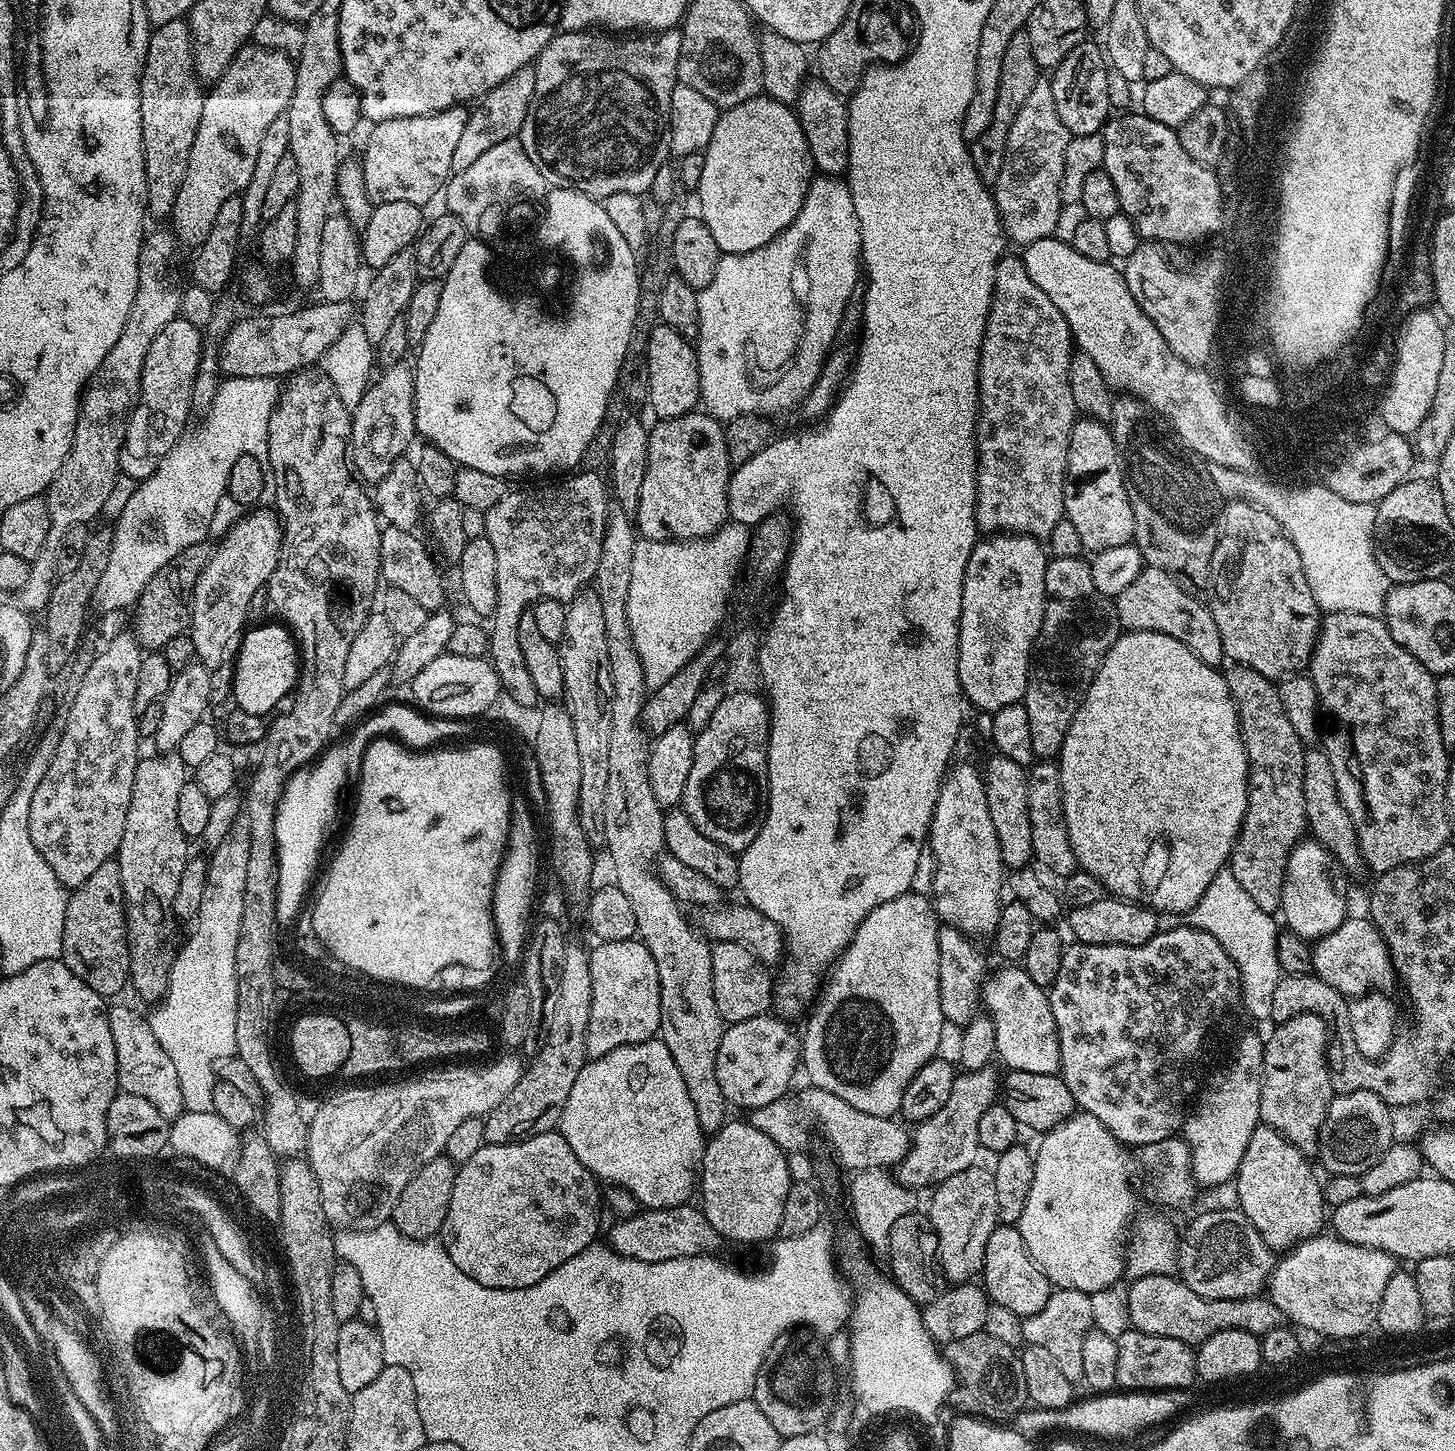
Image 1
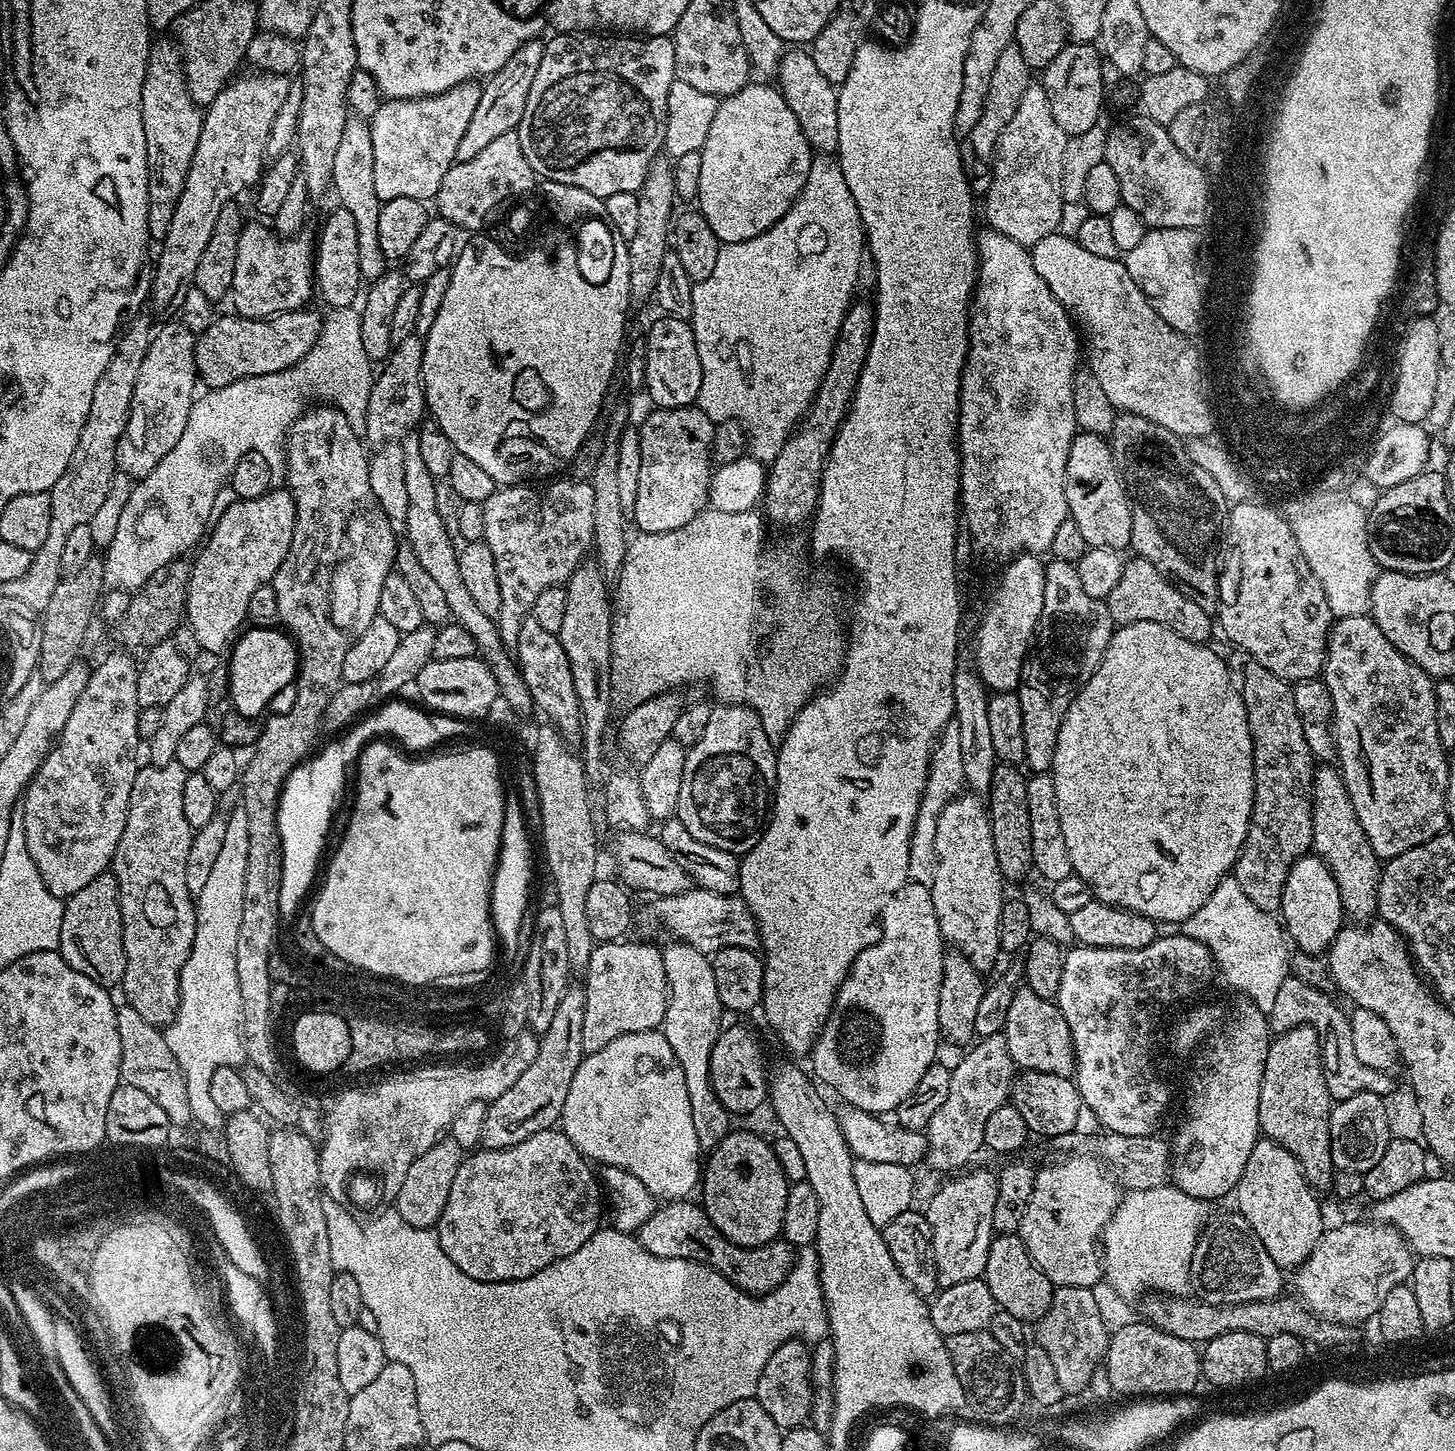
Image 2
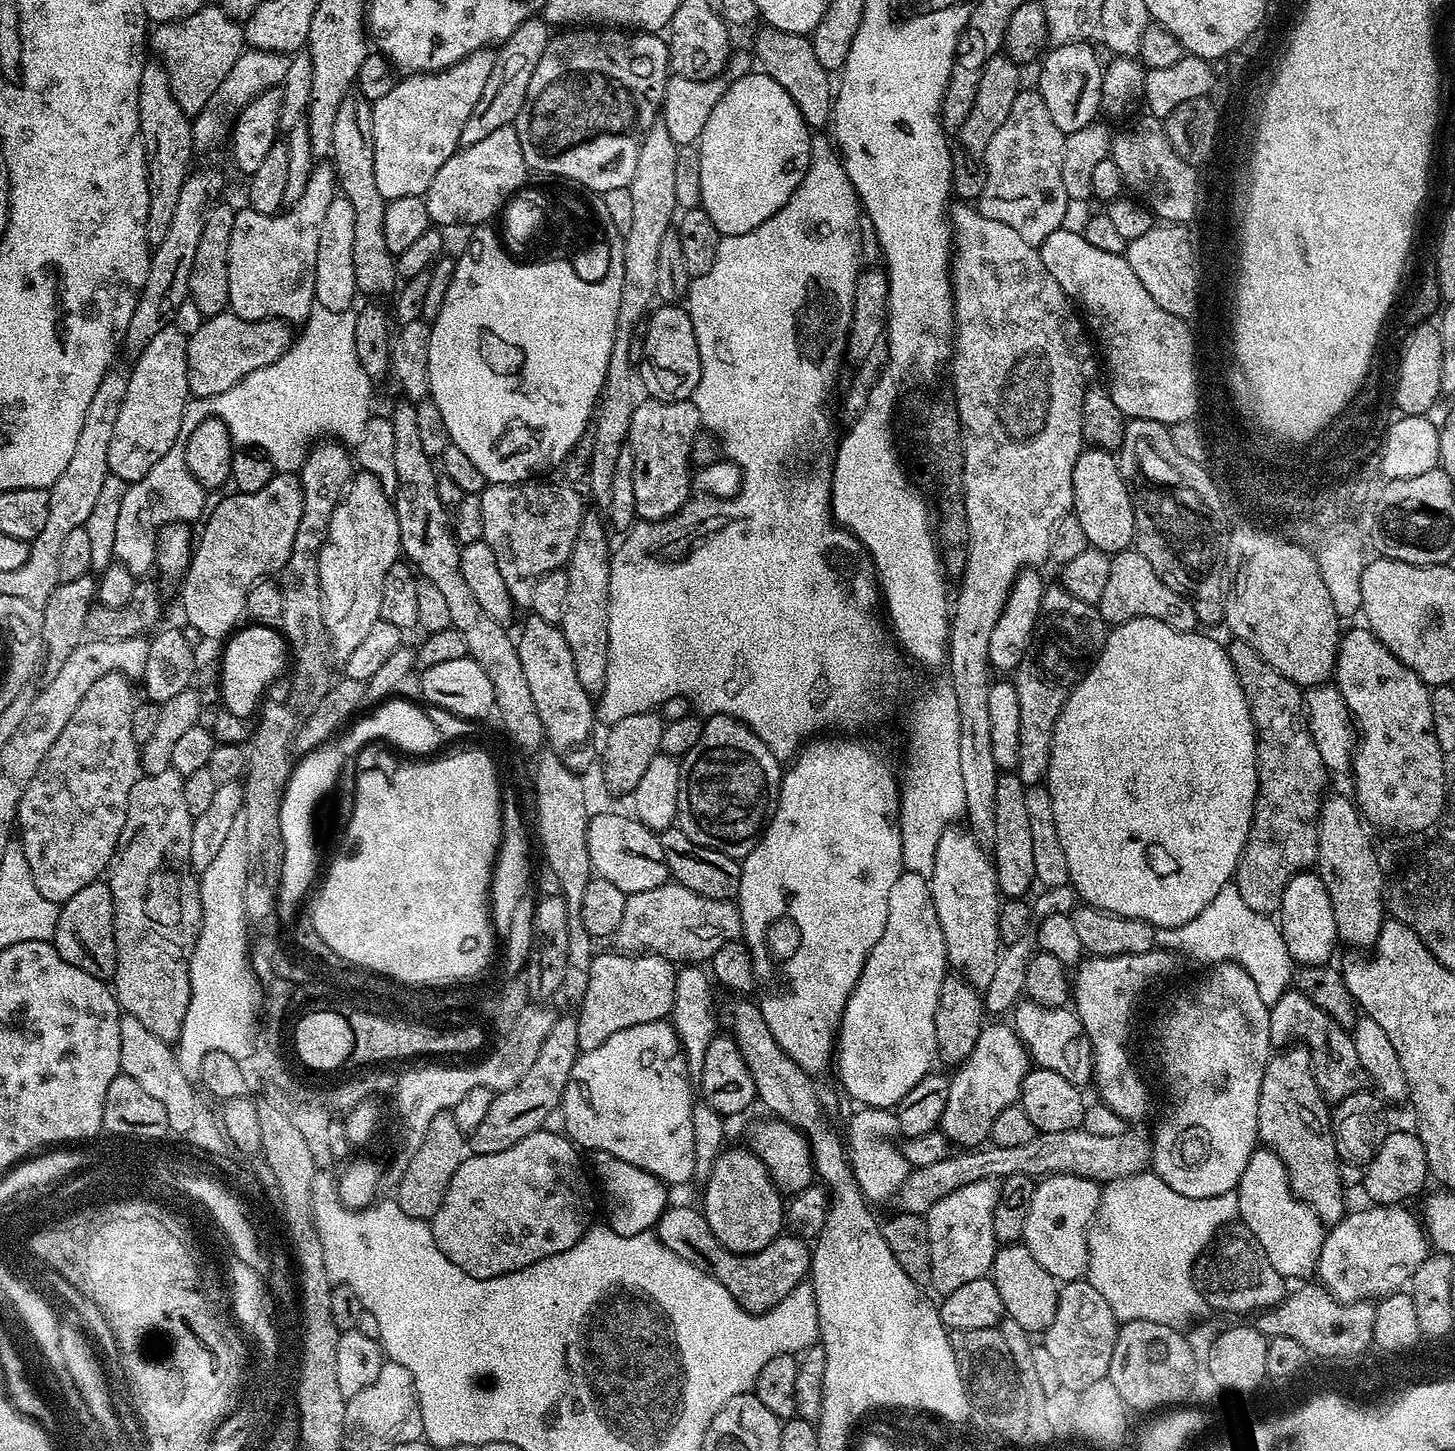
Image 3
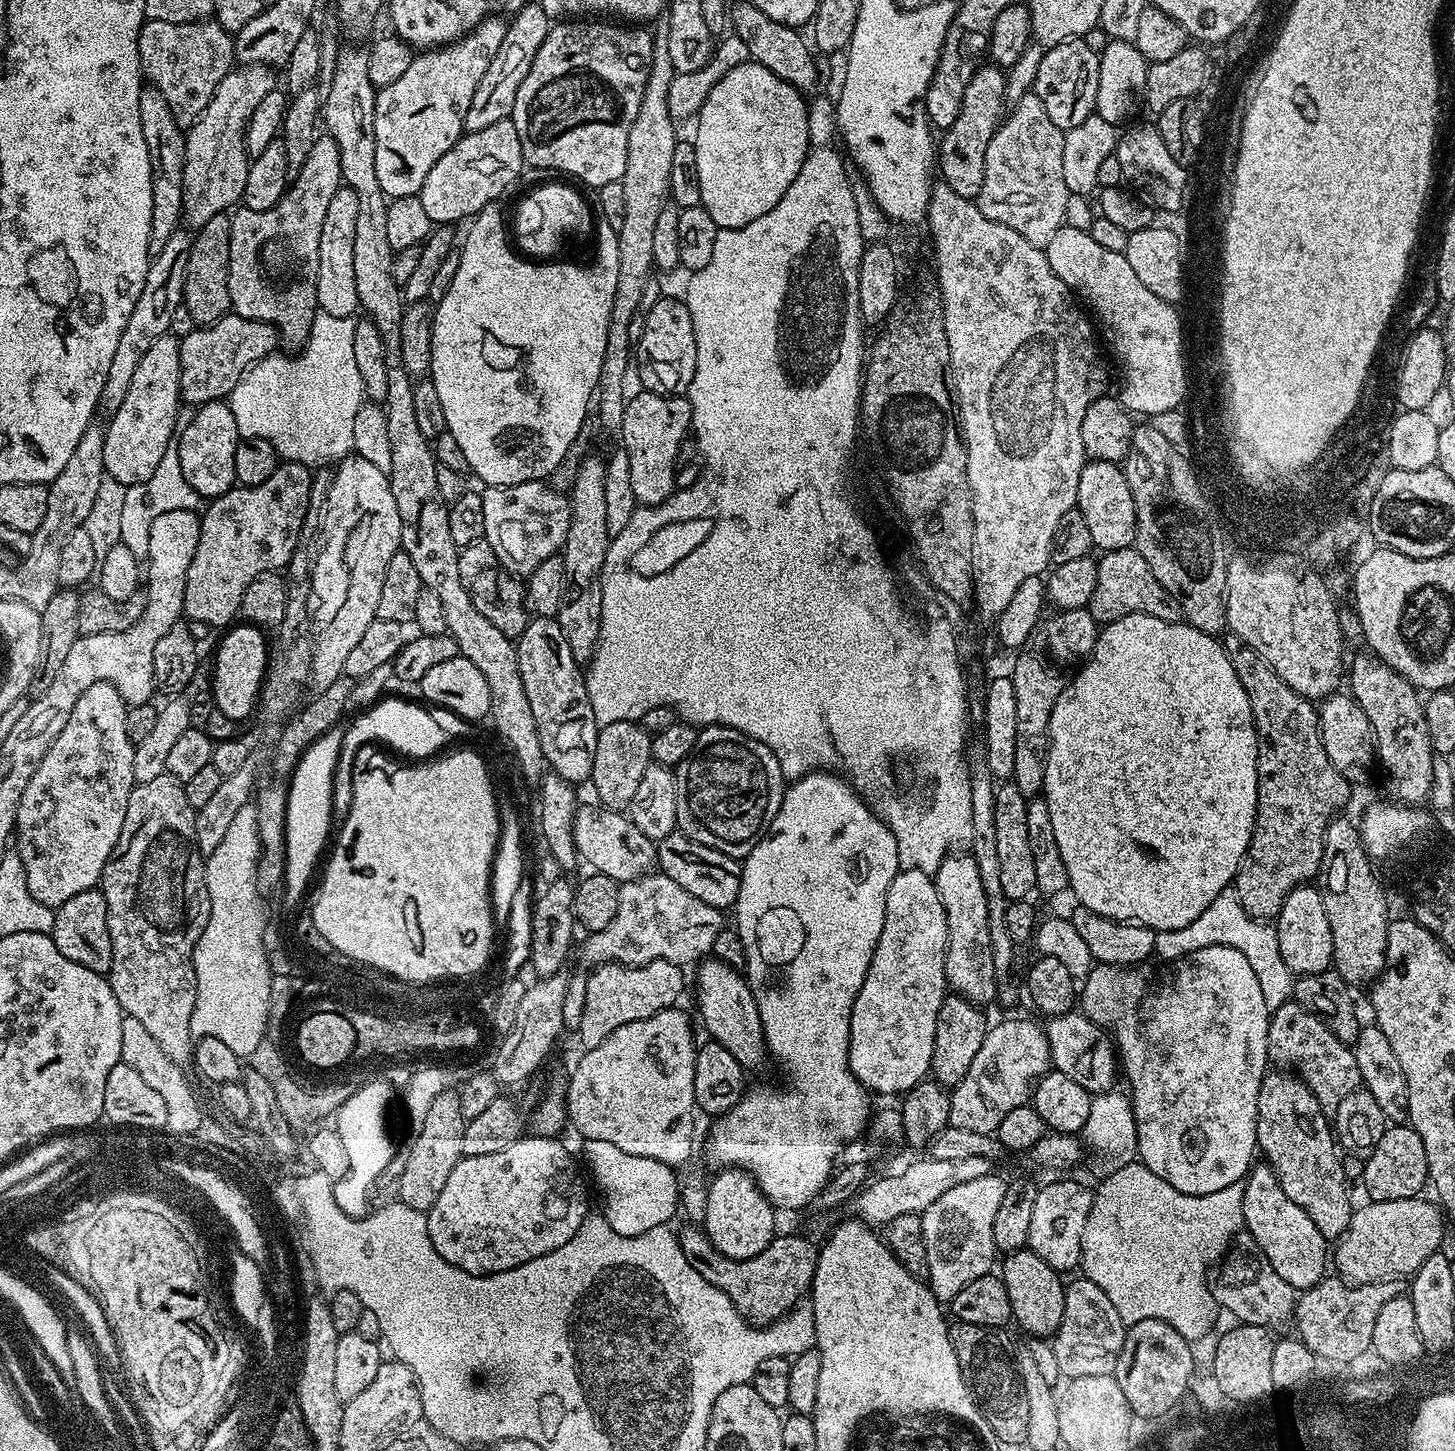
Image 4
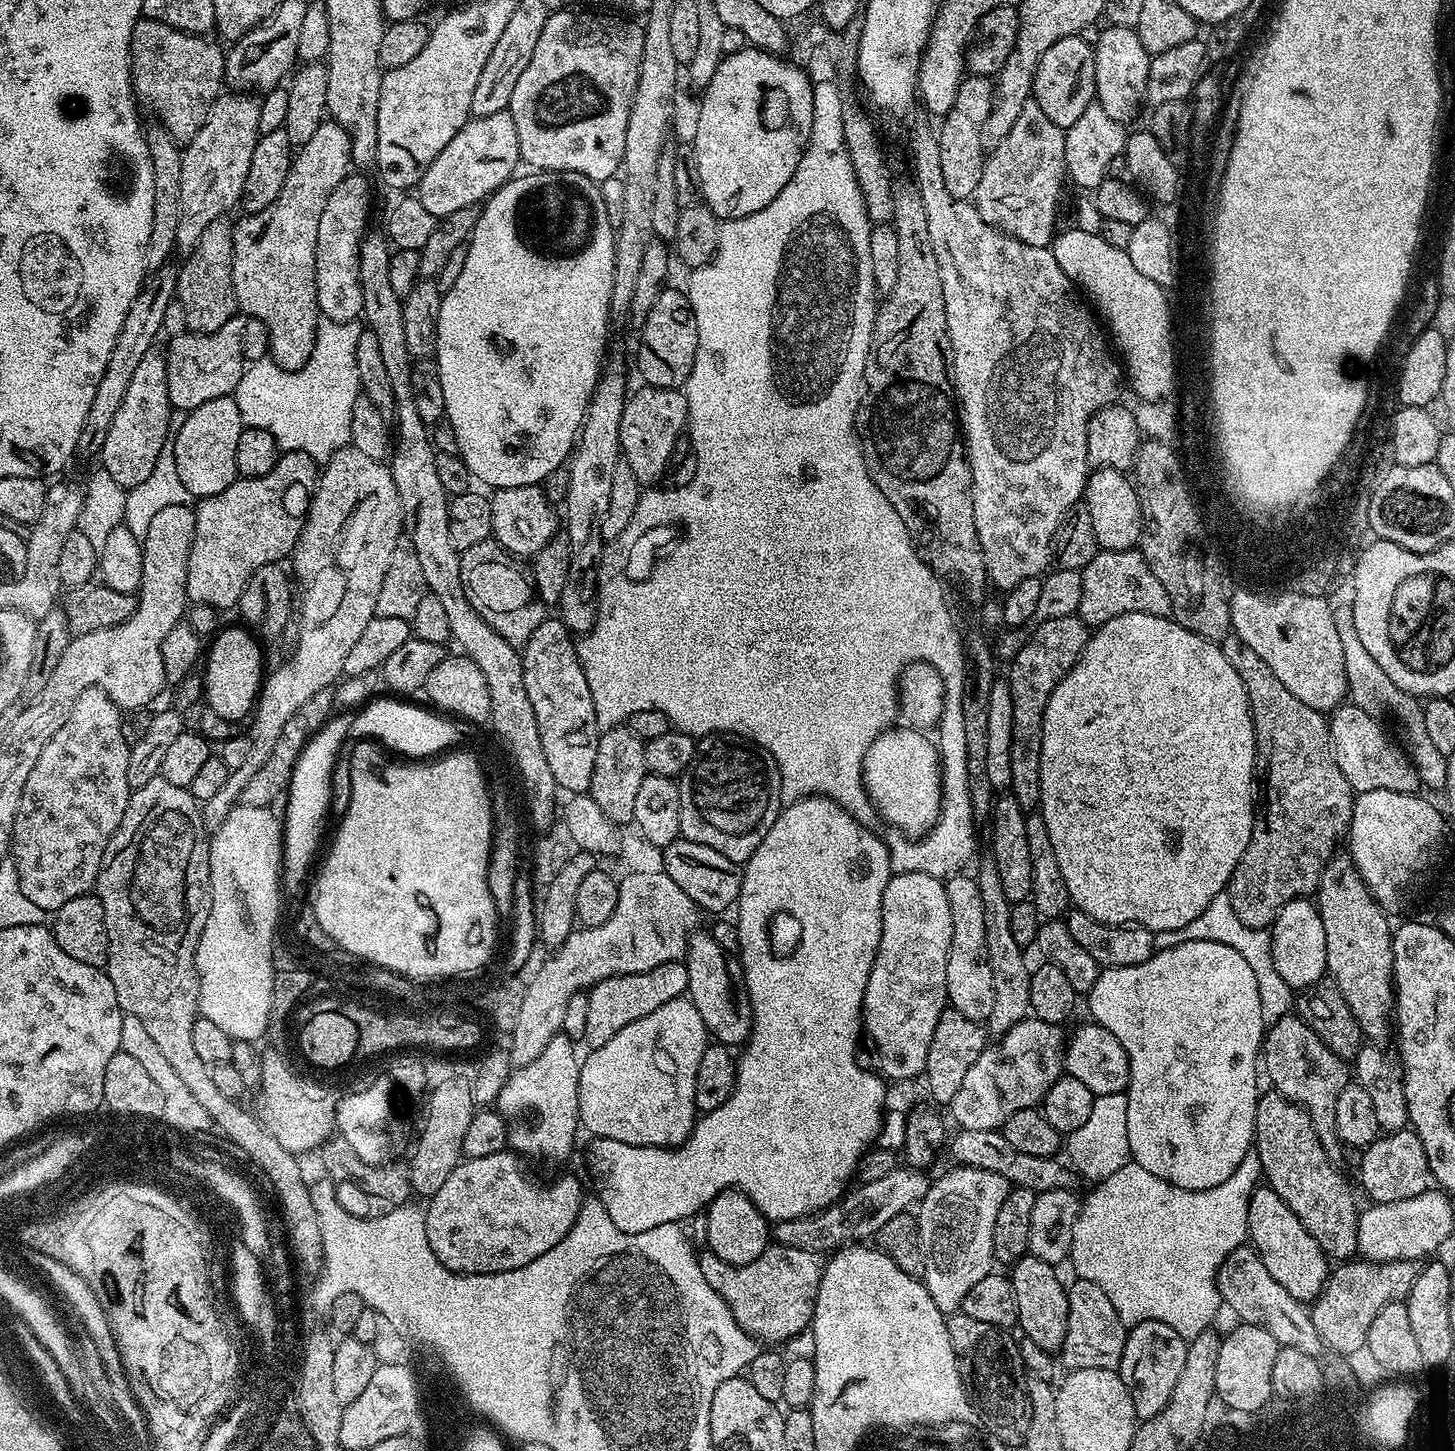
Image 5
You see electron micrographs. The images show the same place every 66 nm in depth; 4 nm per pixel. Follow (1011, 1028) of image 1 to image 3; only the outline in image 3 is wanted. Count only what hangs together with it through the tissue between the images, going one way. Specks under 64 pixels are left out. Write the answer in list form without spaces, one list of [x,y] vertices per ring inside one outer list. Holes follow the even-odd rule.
[[[1024,998],[1015,1005],[1010,1017],[1011,1027],[1020,1035],[1033,1065],[1054,1070],[1054,1074],[1062,1074],[1066,1082],[1077,1086],[1084,1086],[1087,1080],[1089,1083],[1093,1079],[1092,1047],[1071,1007],[1043,1008],[1041,1004]]]

